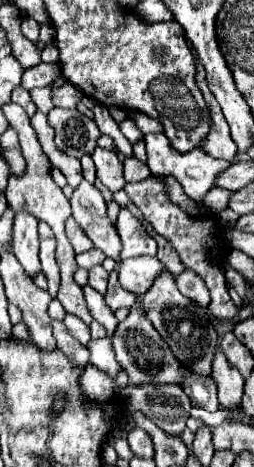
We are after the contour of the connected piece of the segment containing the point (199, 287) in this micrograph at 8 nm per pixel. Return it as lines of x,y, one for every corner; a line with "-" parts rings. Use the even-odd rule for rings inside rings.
185,269
179,277
177,277
177,285
179,285
179,291
197,301
201,307
207,307
209,305
209,289
205,287
205,281
195,273
195,271
189,271

